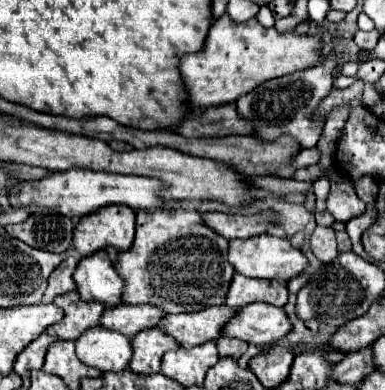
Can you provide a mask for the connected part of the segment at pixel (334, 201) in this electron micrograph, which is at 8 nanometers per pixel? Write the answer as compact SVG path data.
M351 181L331 183L331 191L327 195L327 211L337 219L347 223L349 219L361 215L365 211L365 203L357 197Z

